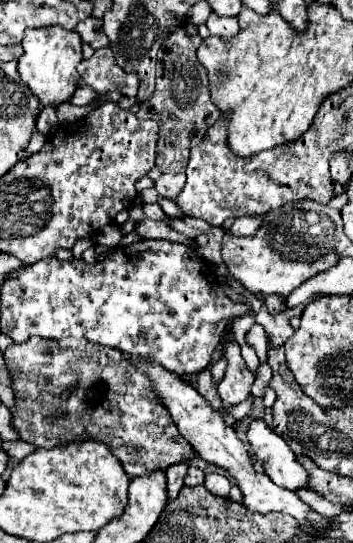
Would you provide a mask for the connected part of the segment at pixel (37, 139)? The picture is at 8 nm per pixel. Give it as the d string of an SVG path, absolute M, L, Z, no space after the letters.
M35 131L31 137L30 143L26 149L25 156L21 159L21 161L25 160L28 156L40 151L40 149L45 144L45 141L47 141L47 138L38 131Z

